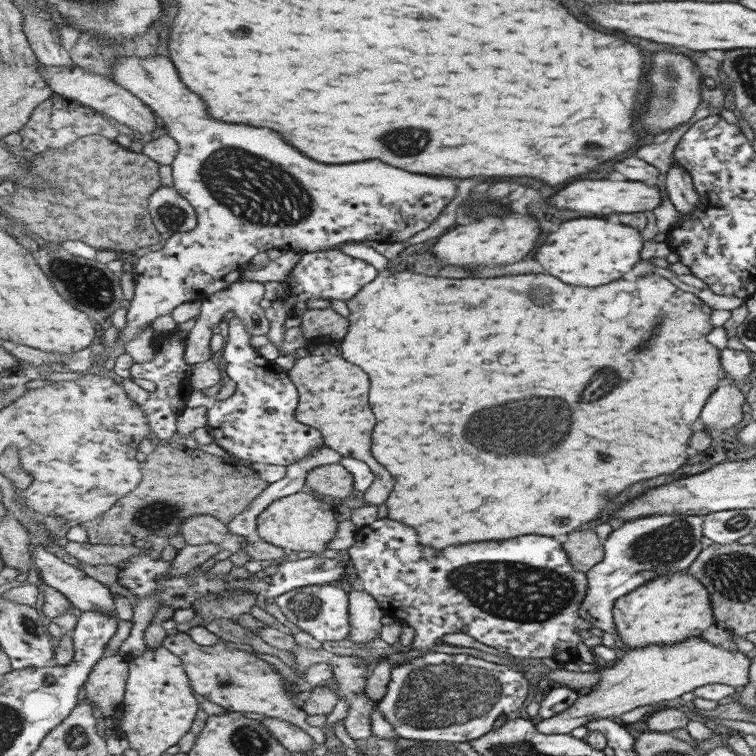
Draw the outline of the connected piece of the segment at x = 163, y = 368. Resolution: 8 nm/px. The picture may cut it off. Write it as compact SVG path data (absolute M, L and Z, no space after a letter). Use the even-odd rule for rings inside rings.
M175 329L155 333L157 336L151 343L152 348L156 351L154 357L148 362L133 363L130 366L130 377L124 378L122 385L126 388L129 396L145 409L156 435L156 443L169 443L169 438L173 438L177 432L179 415L183 414L186 400L193 391L187 387L186 378L193 374L194 366L187 364L186 344ZM137 378L151 380L155 383L156 390L149 392L149 390L140 389L139 384L135 384Z

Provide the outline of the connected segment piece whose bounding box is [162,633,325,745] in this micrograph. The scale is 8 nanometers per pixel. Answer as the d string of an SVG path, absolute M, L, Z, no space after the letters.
M179 633L165 637L162 647L182 658L194 692L201 699L207 699L227 711L257 713L268 718L281 718L299 726L313 738L316 744L322 745L325 737L320 727L309 725L307 723L309 714L303 707L295 706L296 694L290 693L290 686L295 684L286 682L276 669L267 663L265 656L259 653L253 656L249 652L229 648L222 644L222 641L219 640L215 646L201 646L193 642L189 634Z

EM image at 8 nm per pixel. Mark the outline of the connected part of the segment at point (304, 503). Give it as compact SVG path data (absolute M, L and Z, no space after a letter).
M302 490L294 495L280 498L272 502L263 513L258 516L257 537L279 546L297 552L323 552L327 544L337 534L337 508L327 502L317 500L315 495Z

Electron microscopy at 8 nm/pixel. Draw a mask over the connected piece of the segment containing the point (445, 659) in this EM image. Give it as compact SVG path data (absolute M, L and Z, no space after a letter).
M429 652L395 665L392 667L391 674L385 696L376 700L377 709L387 717L387 721L393 725L399 736L437 743L443 741L464 743L490 733L499 716L524 708L523 704L529 698L529 690L531 690L529 680L521 672L515 672L515 668L493 664L483 658L467 656L467 654Z

